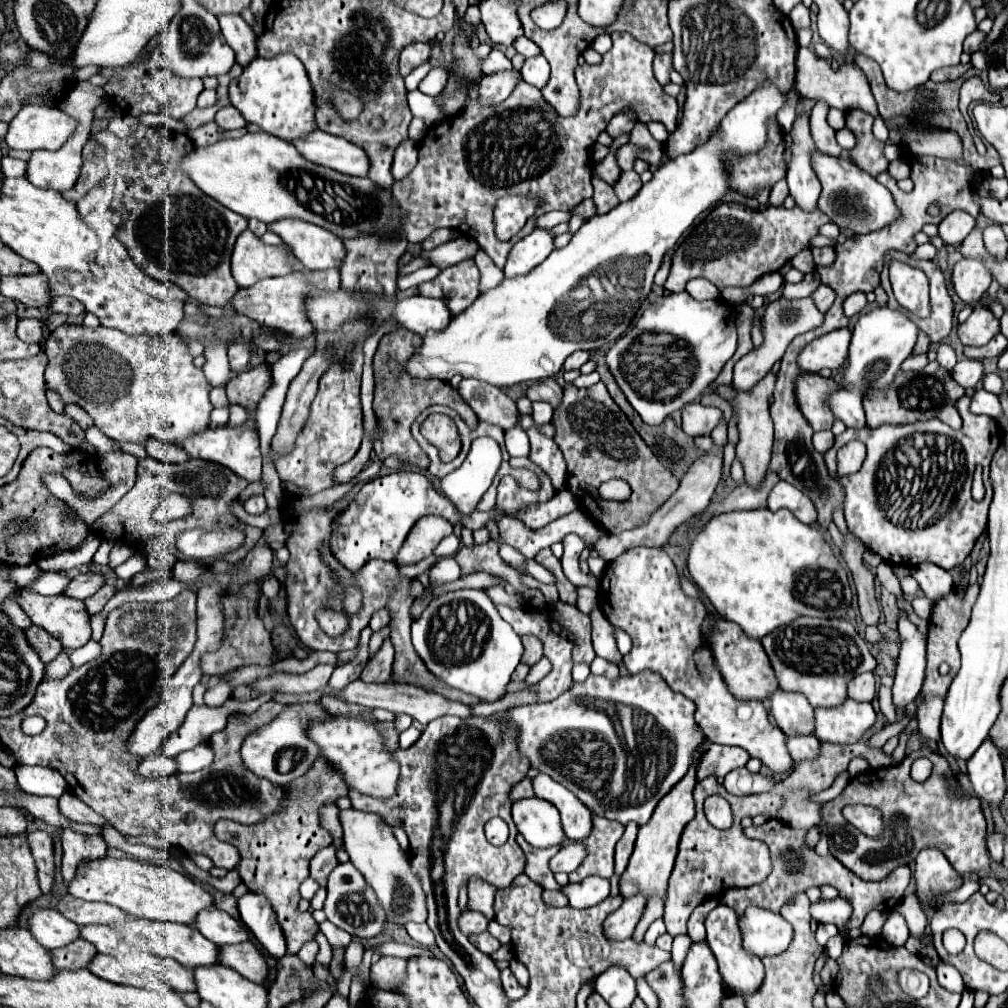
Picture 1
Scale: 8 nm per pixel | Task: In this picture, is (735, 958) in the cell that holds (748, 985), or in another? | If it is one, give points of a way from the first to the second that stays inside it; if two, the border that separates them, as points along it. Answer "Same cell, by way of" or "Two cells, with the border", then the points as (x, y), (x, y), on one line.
Same cell, by way of (742, 972)

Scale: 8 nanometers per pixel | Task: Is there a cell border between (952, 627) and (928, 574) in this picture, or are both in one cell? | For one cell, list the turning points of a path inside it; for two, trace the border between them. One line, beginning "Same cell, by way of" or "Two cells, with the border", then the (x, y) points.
Two cells, with the border (934, 602), (936, 602), (938, 599), (941, 599), (942, 597), (945, 597), (946, 595), (949, 595), (951, 592), (954, 591)

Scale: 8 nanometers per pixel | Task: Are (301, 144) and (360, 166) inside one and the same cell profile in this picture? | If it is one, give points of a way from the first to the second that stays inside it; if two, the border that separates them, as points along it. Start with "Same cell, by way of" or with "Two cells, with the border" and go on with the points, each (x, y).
Same cell, by way of (334, 152)

